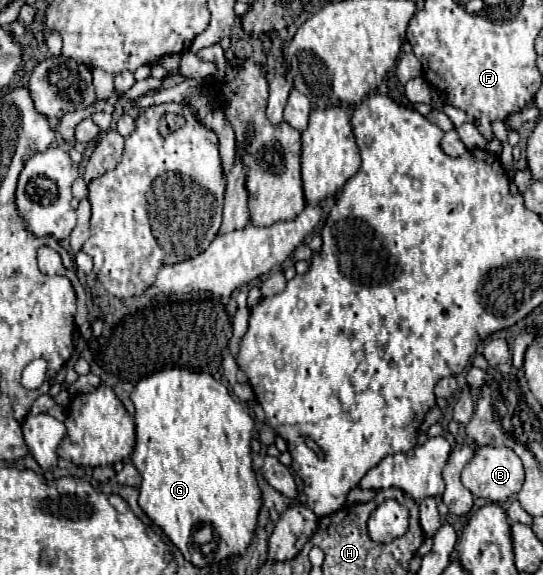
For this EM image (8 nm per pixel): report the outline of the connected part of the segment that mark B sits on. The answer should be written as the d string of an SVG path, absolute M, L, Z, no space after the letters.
M480 447L462 471L462 483L472 491L474 497L484 497L486 501L504 501L516 495L524 483L524 467L520 457L508 447Z

